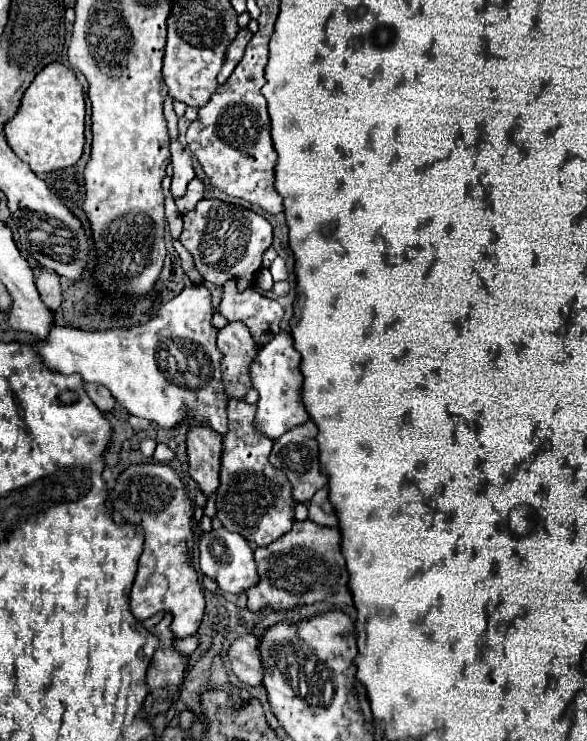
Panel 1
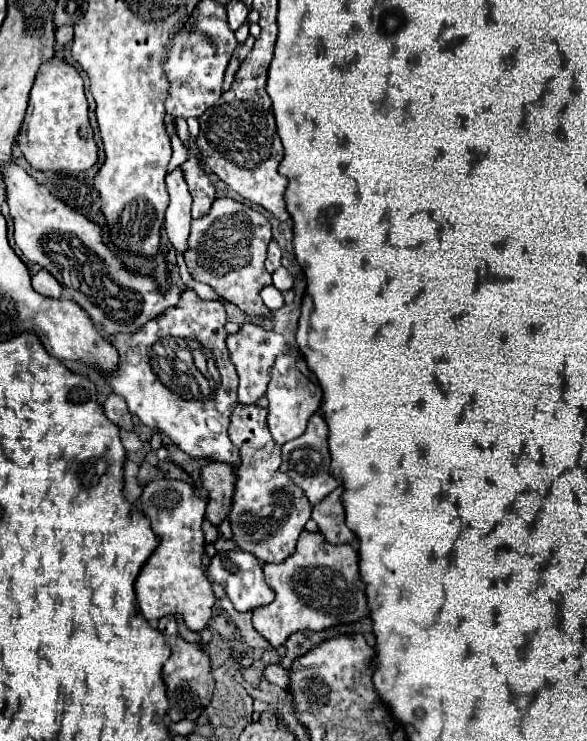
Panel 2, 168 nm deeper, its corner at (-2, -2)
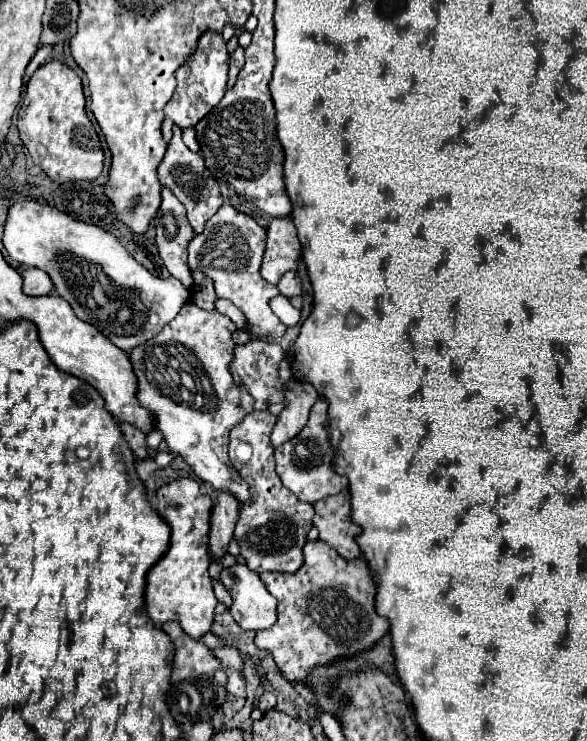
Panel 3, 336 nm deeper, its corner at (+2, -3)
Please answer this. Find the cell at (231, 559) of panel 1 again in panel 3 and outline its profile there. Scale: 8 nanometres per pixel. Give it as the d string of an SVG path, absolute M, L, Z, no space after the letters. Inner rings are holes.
M235 565L221 571L221 583L233 597L231 615L243 629L261 631L277 621L277 599L265 589L259 573Z

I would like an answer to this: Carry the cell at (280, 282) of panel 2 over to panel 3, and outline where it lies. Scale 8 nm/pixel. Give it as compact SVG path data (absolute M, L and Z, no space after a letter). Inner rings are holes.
M289 271L281 277L279 281L279 291L281 295L285 297L295 297L295 295L301 295L301 277L295 273L295 271Z

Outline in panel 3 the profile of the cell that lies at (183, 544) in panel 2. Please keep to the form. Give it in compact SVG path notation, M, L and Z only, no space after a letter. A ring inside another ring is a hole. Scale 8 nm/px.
M177 479L157 491L157 513L163 515L163 519L171 525L171 545L167 555L147 575L145 607L155 625L177 621L193 639L201 639L205 633L211 631L211 623L215 617L213 611L217 605L213 583L207 573L207 567L211 563L211 509L213 499L205 491L201 491L201 485L193 479Z

